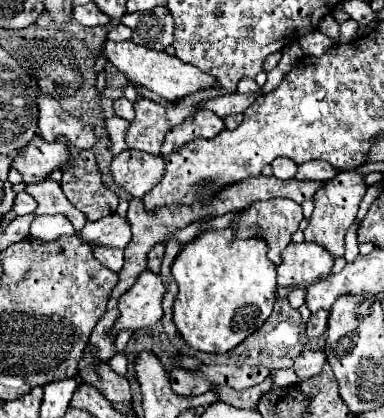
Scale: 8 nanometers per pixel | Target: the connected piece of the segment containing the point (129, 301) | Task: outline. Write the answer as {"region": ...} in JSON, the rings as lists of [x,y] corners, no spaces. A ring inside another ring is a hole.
{"region":[[[150,269],[142,271],[132,289],[128,289],[120,297],[120,317],[114,325],[114,333],[120,333],[122,329],[146,329],[154,323],[158,323],[164,315],[162,311],[162,299],[164,299],[166,287],[162,283],[162,277]]]}

